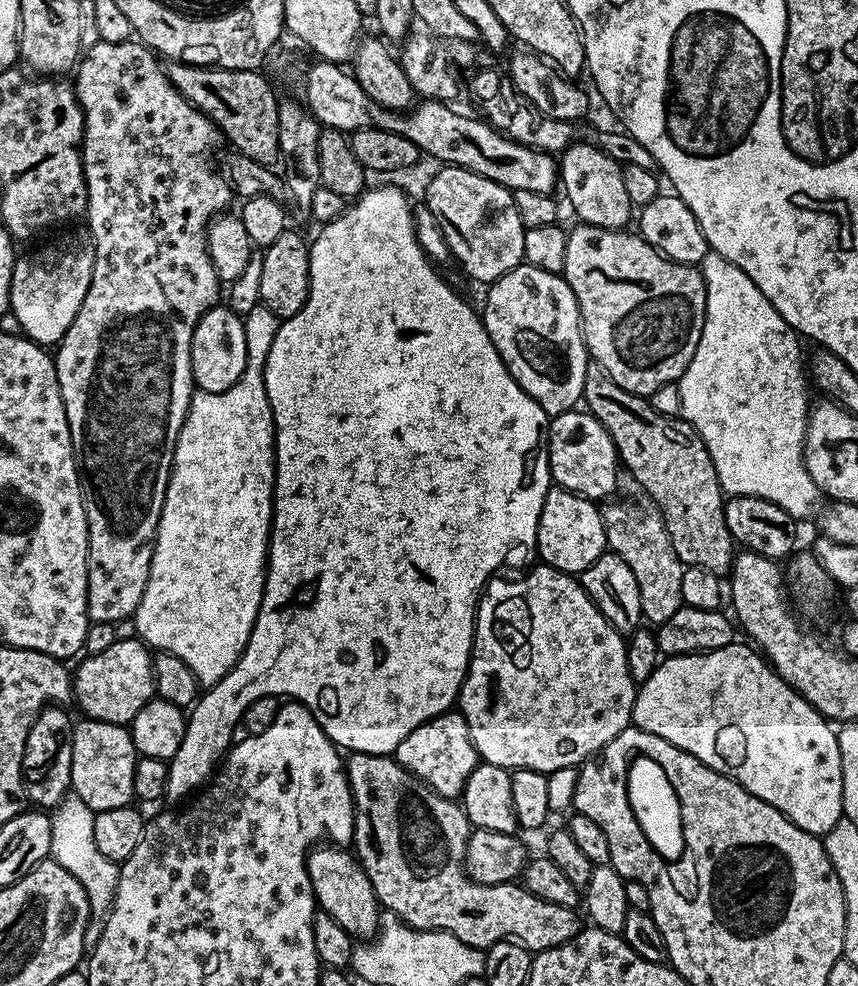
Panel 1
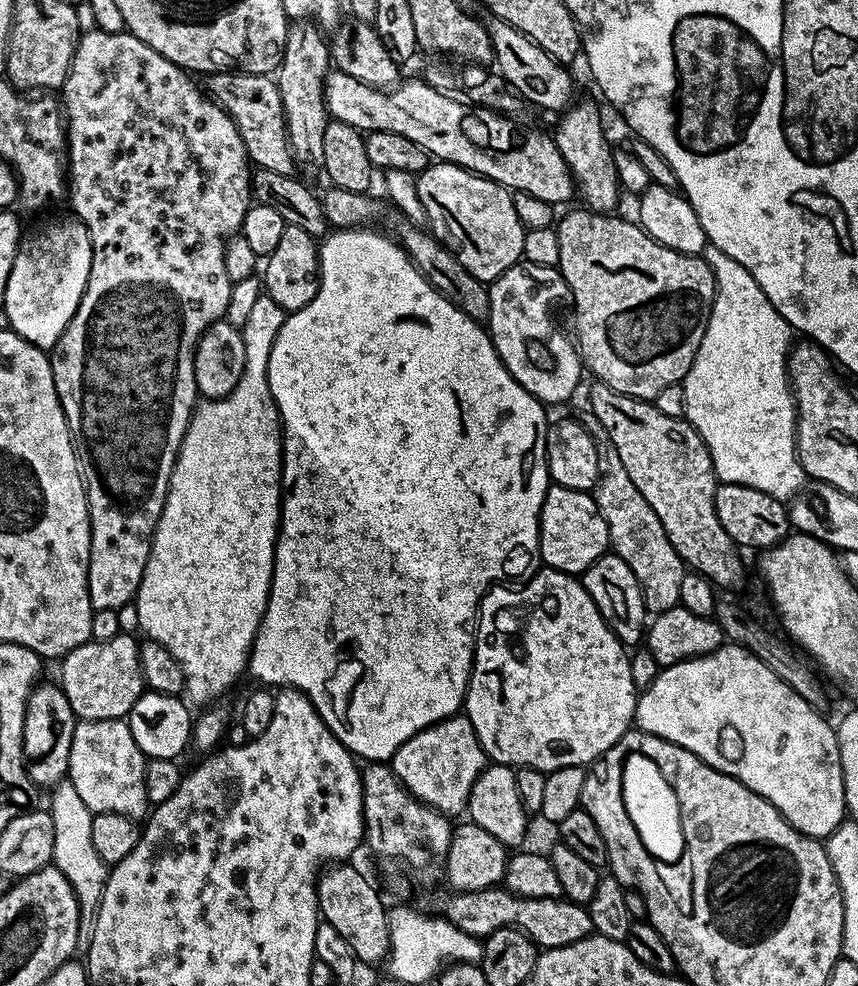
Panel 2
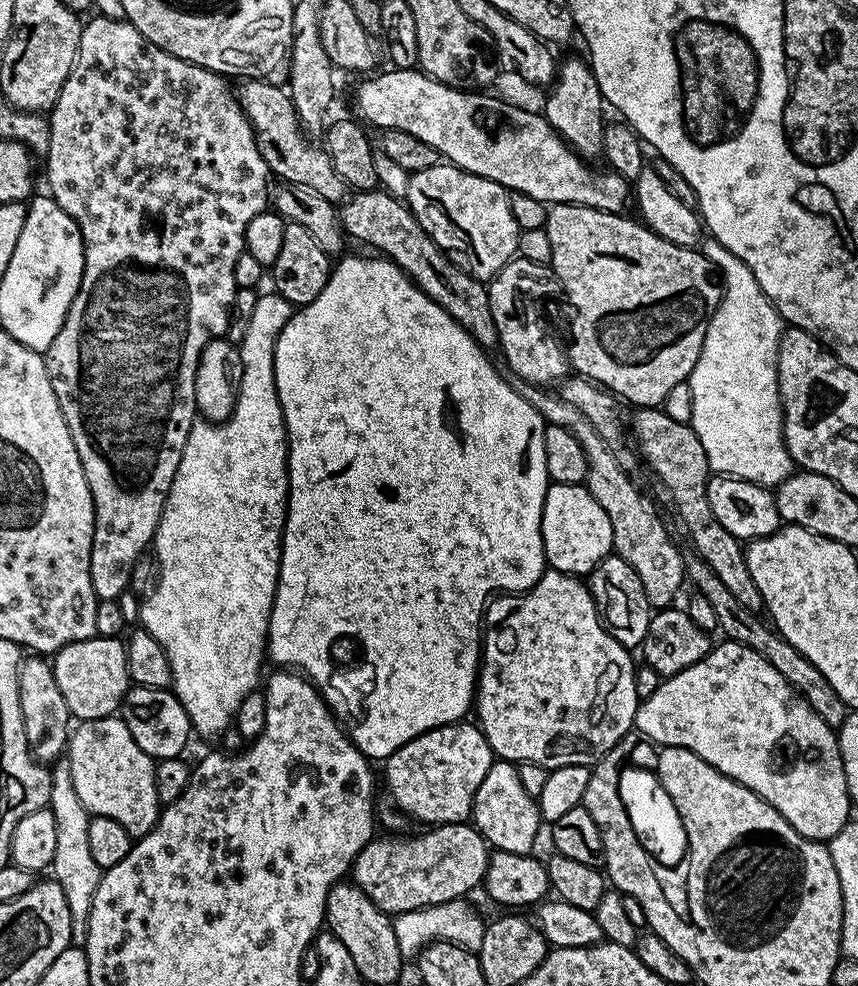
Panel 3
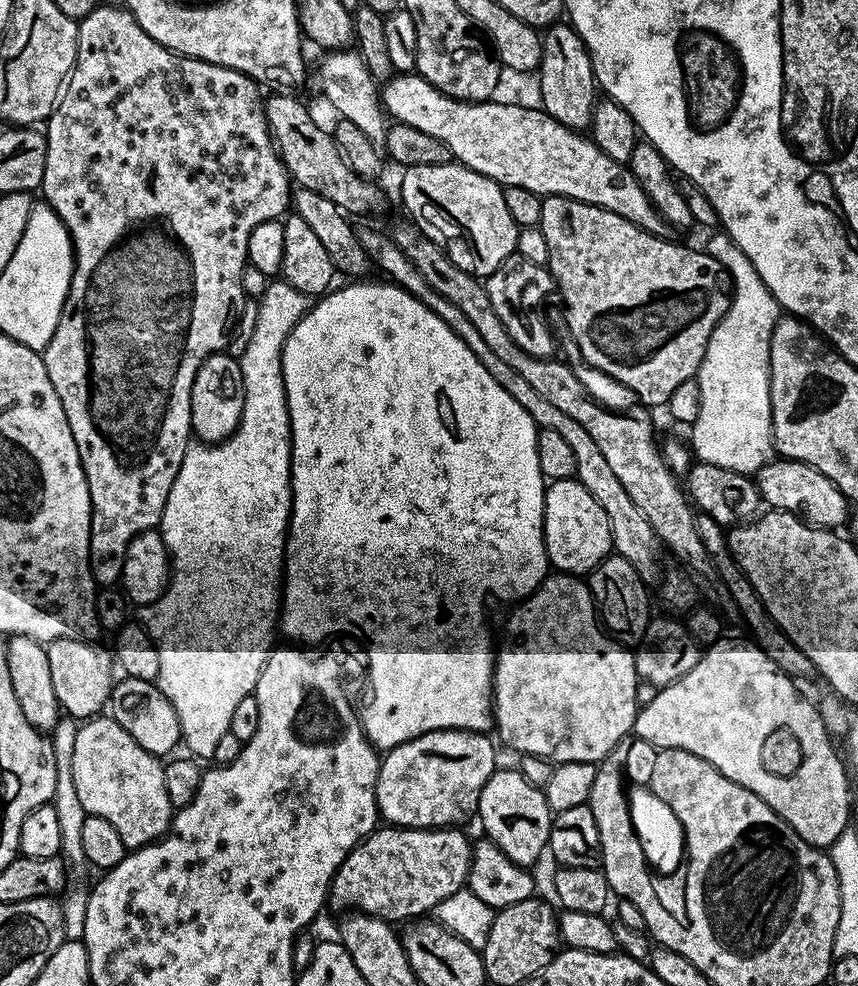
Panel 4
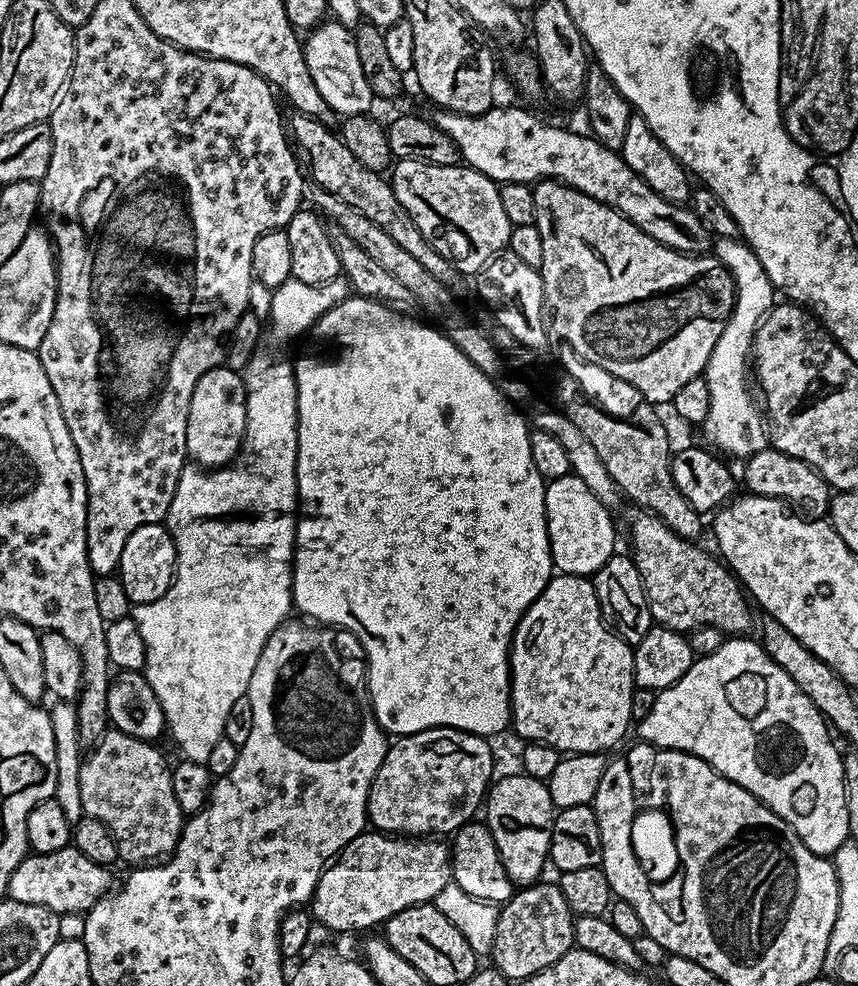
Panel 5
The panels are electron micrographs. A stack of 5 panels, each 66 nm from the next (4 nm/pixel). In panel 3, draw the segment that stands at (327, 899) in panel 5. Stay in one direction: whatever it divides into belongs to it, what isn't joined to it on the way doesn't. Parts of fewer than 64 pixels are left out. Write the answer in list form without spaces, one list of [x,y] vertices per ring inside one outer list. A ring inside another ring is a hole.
[[[471,823],[438,824],[424,830],[421,836],[400,836],[404,834],[377,835],[360,851],[352,864],[351,883],[357,884],[378,906],[378,910],[395,918],[404,912],[428,908],[431,904],[441,904],[467,897],[467,892],[479,889],[484,883],[486,866],[490,855],[490,845],[483,834]]]

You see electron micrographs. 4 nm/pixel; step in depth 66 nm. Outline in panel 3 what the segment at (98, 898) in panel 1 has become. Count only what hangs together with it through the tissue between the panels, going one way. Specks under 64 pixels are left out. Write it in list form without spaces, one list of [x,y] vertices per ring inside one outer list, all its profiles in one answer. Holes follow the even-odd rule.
[[[61,758],[51,765],[52,789],[48,799],[48,807],[54,814],[54,822],[58,822],[58,842],[54,849],[54,858],[50,868],[54,879],[62,886],[62,894],[66,894],[66,906],[70,906],[70,930],[72,944],[83,946],[88,937],[90,910],[94,902],[94,894],[98,890],[98,882],[102,869],[94,857],[90,855],[90,846],[86,835],[89,811],[82,806],[82,798],[78,798],[78,790],[74,790],[74,778],[70,778],[70,762]]]

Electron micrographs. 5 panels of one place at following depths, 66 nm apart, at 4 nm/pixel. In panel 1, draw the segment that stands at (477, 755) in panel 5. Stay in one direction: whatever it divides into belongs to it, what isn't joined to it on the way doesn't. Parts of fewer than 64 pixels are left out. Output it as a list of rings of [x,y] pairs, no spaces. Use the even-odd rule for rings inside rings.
[[[449,710],[419,726],[397,746],[394,759],[408,772],[433,788],[439,796],[463,797],[470,774],[476,769],[478,757],[470,738],[466,718],[458,710]]]

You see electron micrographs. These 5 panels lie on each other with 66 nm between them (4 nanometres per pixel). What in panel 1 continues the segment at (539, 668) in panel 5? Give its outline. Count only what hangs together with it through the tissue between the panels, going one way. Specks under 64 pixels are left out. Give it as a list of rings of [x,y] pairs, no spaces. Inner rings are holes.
[[[543,562],[537,568],[529,570],[517,580],[500,580],[493,578],[484,586],[476,610],[476,630],[472,638],[472,656],[468,660],[468,673],[464,675],[464,685],[460,687],[458,711],[466,718],[470,738],[476,747],[476,755],[483,763],[502,766],[509,770],[529,768],[545,774],[560,770],[563,767],[583,765],[592,755],[607,748],[608,743],[621,730],[632,724],[632,707],[636,701],[638,685],[630,678],[626,666],[626,640],[621,633],[612,627],[612,623],[596,608],[596,603],[584,593],[584,588],[575,575],[560,572],[557,568]]]

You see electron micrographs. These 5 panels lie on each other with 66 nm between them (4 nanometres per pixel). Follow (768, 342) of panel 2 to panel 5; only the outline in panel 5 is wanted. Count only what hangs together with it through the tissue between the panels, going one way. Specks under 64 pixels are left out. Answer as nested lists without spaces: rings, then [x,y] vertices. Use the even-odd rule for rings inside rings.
[[[717,239],[714,255],[726,265],[732,274],[732,281],[736,283],[736,305],[732,308],[726,330],[722,330],[722,338],[718,338],[718,343],[714,345],[714,354],[710,354],[710,362],[702,373],[706,386],[710,386],[710,412],[704,419],[702,431],[717,444],[715,447],[725,457],[747,458],[758,454],[758,450],[767,448],[770,444],[766,420],[750,383],[750,357],[752,339],[756,337],[764,315],[773,306],[774,289],[766,270],[762,270],[762,262],[758,262],[752,247],[745,244],[743,239]]]

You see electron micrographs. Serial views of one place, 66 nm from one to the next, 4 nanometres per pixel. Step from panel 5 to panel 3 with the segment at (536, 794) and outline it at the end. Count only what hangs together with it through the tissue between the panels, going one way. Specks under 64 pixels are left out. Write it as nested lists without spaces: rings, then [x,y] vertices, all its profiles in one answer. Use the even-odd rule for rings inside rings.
[[[497,759],[482,778],[482,786],[474,794],[471,823],[483,834],[493,849],[510,854],[529,855],[540,832],[540,806],[537,797],[526,794],[522,787],[520,769],[515,763]]]

